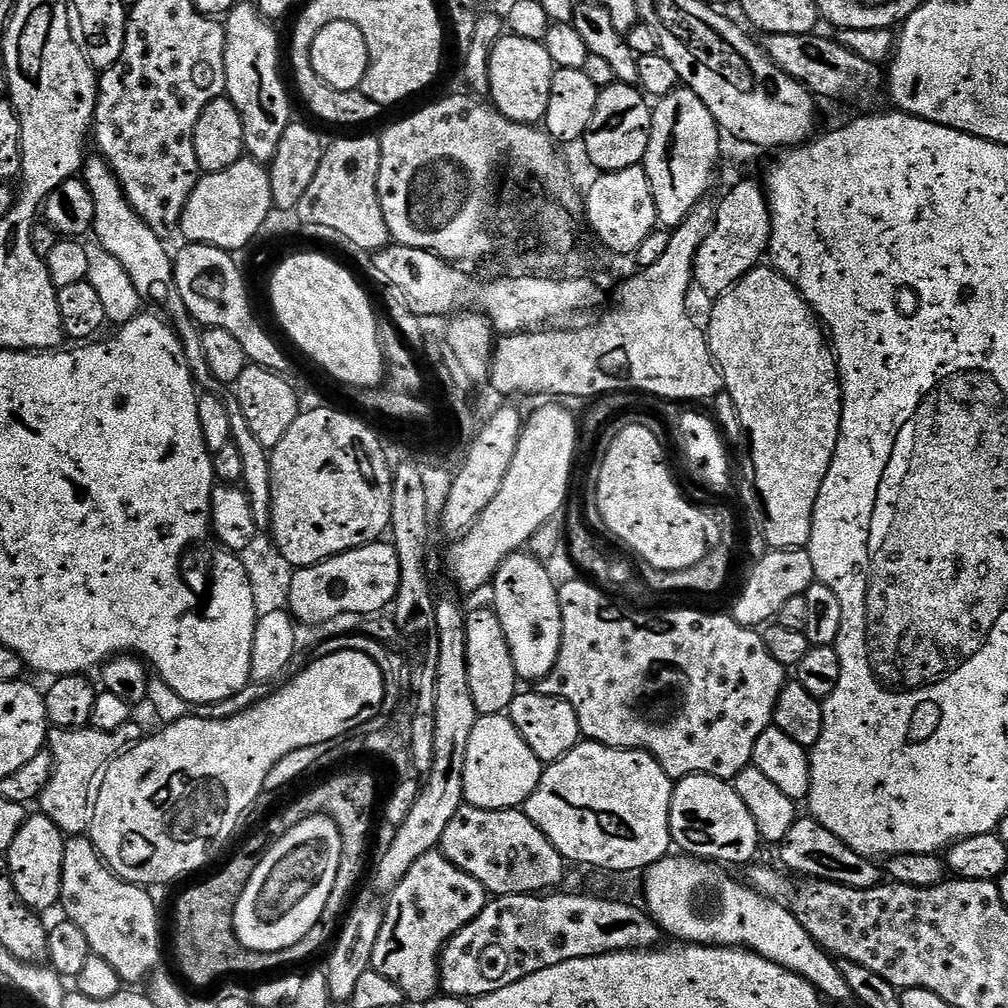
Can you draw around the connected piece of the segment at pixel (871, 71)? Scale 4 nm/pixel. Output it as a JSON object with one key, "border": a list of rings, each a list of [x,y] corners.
{"border":[[[821,34],[807,36],[765,35],[762,47],[770,59],[790,78],[805,84],[817,98],[833,96],[836,100],[868,100],[882,88],[882,72],[879,67],[854,54],[840,44],[839,39],[827,40]]]}

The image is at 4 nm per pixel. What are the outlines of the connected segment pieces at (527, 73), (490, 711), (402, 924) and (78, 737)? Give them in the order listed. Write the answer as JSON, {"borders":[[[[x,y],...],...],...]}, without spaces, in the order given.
{"borders":[[[[506,34],[490,54],[490,100],[506,118],[519,124],[539,125],[550,106],[554,65],[543,43]]],[[[491,607],[469,611],[466,619],[468,621],[466,626],[468,635],[466,638],[466,666],[477,715],[501,715],[507,711],[518,691],[514,658],[510,658],[510,646],[506,646],[506,634],[502,634],[502,622]]],[[[433,850],[410,866],[389,896],[392,897],[384,908],[382,930],[378,942],[374,942],[371,968],[390,978],[402,990],[405,1001],[431,1000],[440,988],[440,953],[444,945],[458,930],[478,918],[490,899],[489,893],[470,874],[451,864],[443,852]]],[[[129,722],[126,726],[113,732],[98,730],[91,726],[86,728],[52,728],[49,731],[46,745],[47,751],[52,753],[52,777],[40,795],[39,811],[46,818],[50,818],[50,822],[54,822],[54,826],[58,826],[65,837],[85,835],[92,827],[98,794],[102,794],[102,782],[106,782],[106,770],[110,770],[113,762],[122,753],[128,751],[133,744],[140,743],[145,735],[145,729],[140,729],[136,722]]]]}

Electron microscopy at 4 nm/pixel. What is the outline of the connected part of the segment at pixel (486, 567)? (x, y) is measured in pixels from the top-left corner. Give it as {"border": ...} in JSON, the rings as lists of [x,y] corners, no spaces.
{"border":[[[548,402],[545,408],[540,408],[532,417],[527,417],[527,420],[523,423],[520,429],[520,441],[518,442],[518,450],[514,450],[514,458],[510,462],[510,470],[506,474],[506,478],[502,482],[502,490],[498,490],[498,494],[494,494],[494,502],[490,502],[490,506],[486,506],[486,510],[482,510],[480,519],[477,520],[476,524],[468,532],[465,532],[463,536],[459,537],[455,541],[456,544],[448,552],[448,564],[452,567],[452,572],[456,575],[456,584],[464,592],[476,592],[480,587],[487,585],[491,581],[492,577],[495,576],[496,571],[502,566],[502,562],[508,556],[514,555],[514,553],[521,551],[529,543],[532,535],[543,527],[544,524],[551,524],[557,519],[555,517],[561,515],[562,509],[565,507],[566,501],[570,495],[570,489],[568,489],[568,483],[572,480],[572,459],[576,456],[576,448],[578,449],[578,420],[571,416],[564,408],[559,408],[559,403]]]}

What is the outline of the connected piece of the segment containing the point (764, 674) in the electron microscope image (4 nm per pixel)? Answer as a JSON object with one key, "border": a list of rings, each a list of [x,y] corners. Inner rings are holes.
{"border":[[[575,579],[559,585],[564,627],[562,646],[554,670],[546,678],[535,681],[535,691],[547,696],[563,696],[566,702],[570,702],[570,706],[574,706],[574,714],[578,714],[580,734],[585,741],[611,748],[649,752],[673,781],[682,780],[685,776],[713,776],[719,780],[735,781],[737,774],[752,763],[754,742],[758,742],[767,728],[773,727],[772,715],[778,694],[786,683],[786,669],[770,658],[763,635],[755,628],[744,628],[731,615],[695,612],[692,608],[657,611],[648,626],[644,610],[644,632],[630,632],[630,626],[622,630],[622,624],[626,622],[618,622],[620,606],[608,605],[609,597],[602,594],[591,580]],[[648,634],[650,664],[620,664],[620,640],[624,636],[628,636],[628,640],[648,640]],[[608,640],[612,640],[612,662]],[[604,642],[608,642],[608,646],[602,650]]]}

